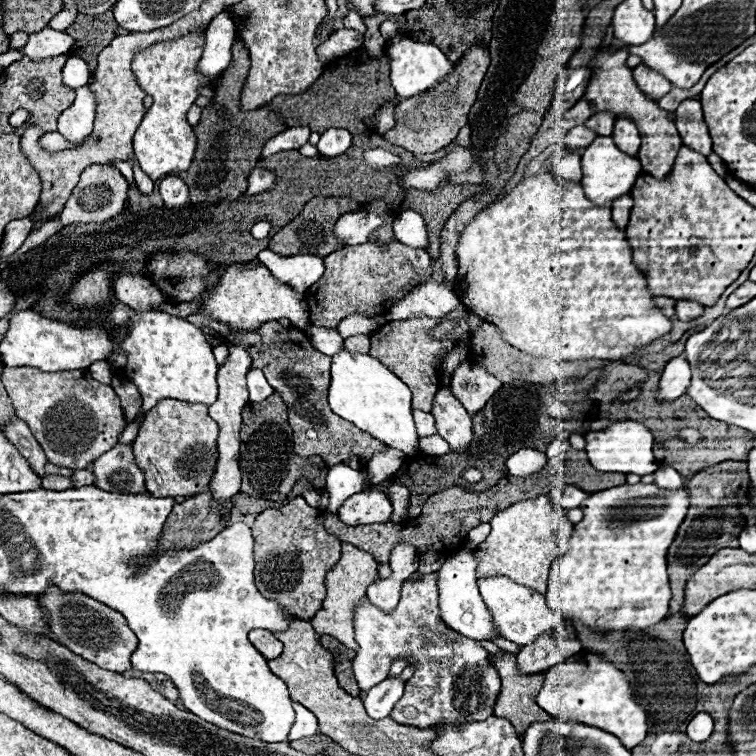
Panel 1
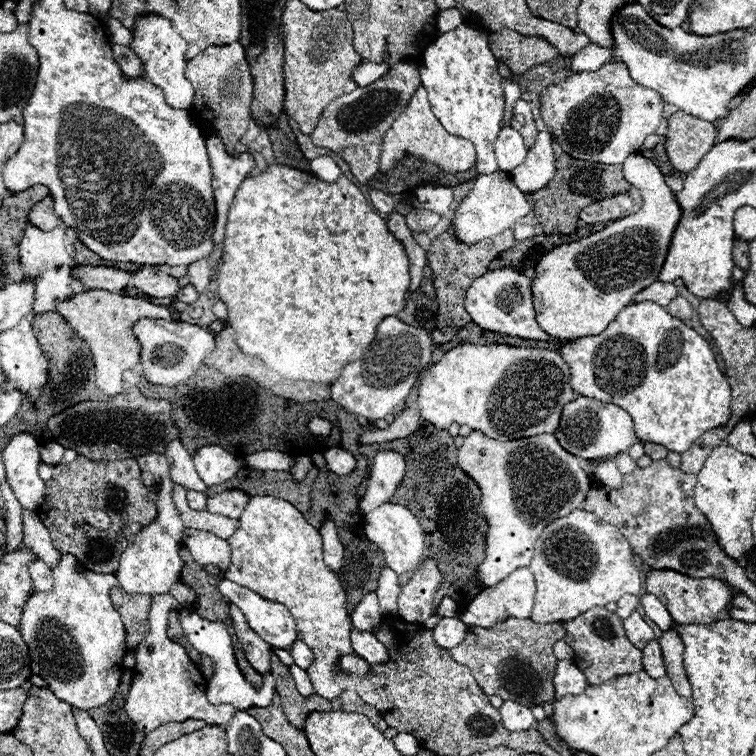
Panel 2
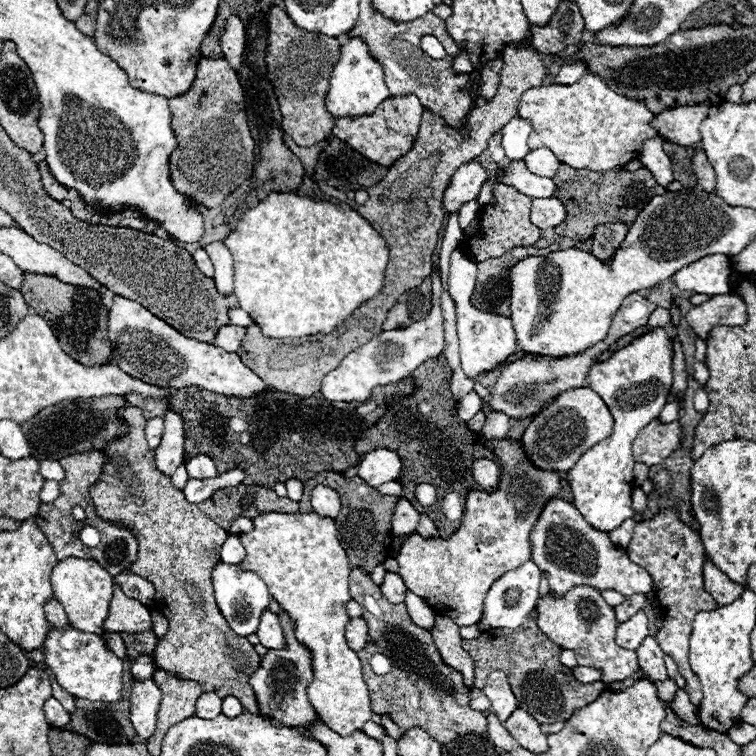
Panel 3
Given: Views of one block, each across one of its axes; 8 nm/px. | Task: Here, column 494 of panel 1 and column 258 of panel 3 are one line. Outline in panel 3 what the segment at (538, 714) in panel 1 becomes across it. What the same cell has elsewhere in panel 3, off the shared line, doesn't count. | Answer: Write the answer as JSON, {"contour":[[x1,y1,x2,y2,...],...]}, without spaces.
{"contour":[[128,406,126,410,120,410,118,414,130,426,130,434,118,438,116,442,110,442,108,448,104,450,106,466,104,466,100,482,92,486,90,496,94,500,94,506,100,518,112,520,112,522,124,522,128,528,134,530,138,538,138,560,130,566,130,572,154,584,156,608,168,620,168,634,162,636,156,646,156,666,176,674,182,680,194,680,202,686,204,692,214,692,220,698,224,698,226,694,234,694,248,712,262,716,254,690,248,682,250,676,258,670,262,660,246,638,240,638,230,630,228,622,224,620,224,616,220,614,216,606,214,590,212,590,212,570,220,560,220,548,226,542,228,532,220,528,212,518,208,518,196,504,186,502,182,490,174,488,170,478,156,470,154,450,148,448,146,436,144,436,146,418,142,410]]}

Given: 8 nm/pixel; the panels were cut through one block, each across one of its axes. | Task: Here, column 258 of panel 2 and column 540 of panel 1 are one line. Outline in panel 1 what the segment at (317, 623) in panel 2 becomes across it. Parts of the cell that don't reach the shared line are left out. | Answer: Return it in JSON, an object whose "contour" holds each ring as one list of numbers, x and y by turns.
{"contour":[[538,496,534,500,524,500,512,504,496,514,490,520,492,532,488,538,474,548,474,556,478,560,476,578,492,578,492,576,508,576,518,584,524,584,540,594,548,594,550,566,554,560,568,552,570,536,574,526,568,522,566,512,556,508,548,496]]}

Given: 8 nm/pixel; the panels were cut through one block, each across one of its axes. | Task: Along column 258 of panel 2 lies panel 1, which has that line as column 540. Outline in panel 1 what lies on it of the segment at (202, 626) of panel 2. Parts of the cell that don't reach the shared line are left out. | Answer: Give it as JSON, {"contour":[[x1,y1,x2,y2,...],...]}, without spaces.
{"contour":[[580,650,578,654,566,658,562,664,546,670,544,684,536,696,536,702,554,718,594,726,618,736,628,750,646,738,646,712,636,702,636,698,632,698,630,684,626,682,624,674,588,650]]}

